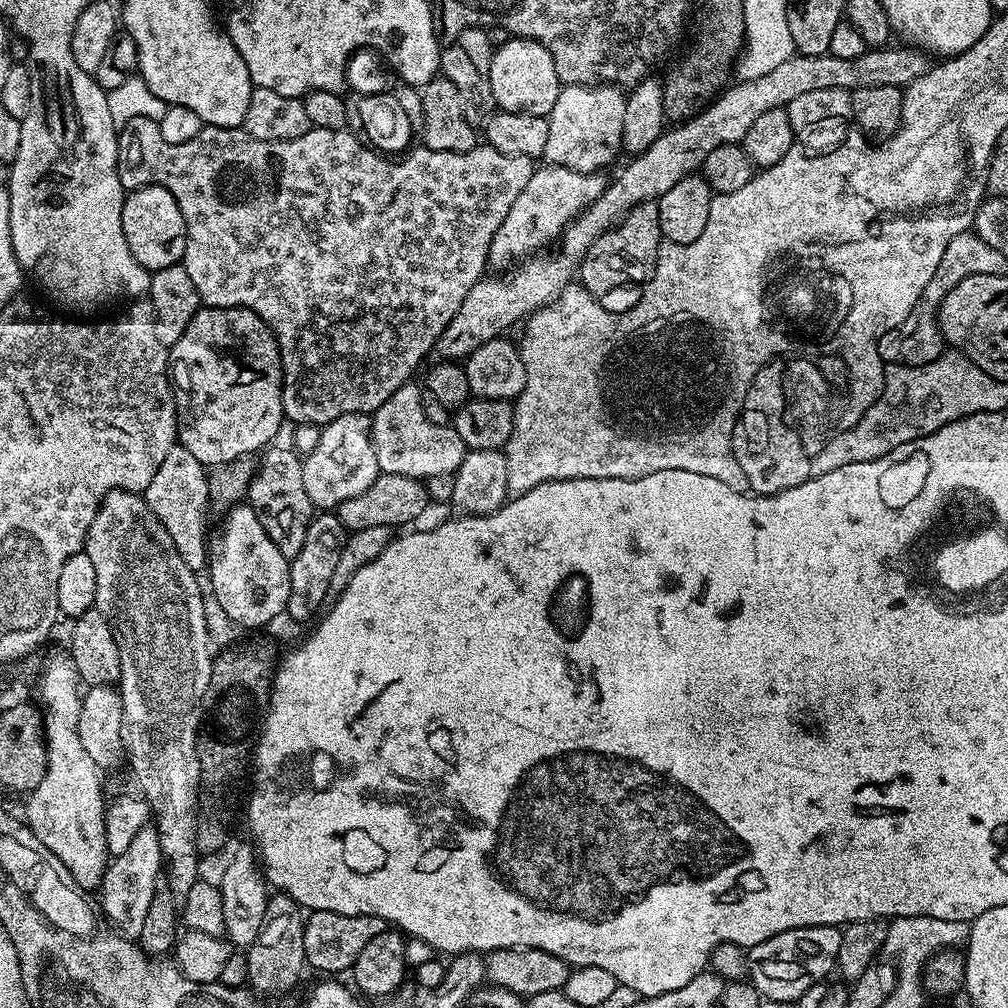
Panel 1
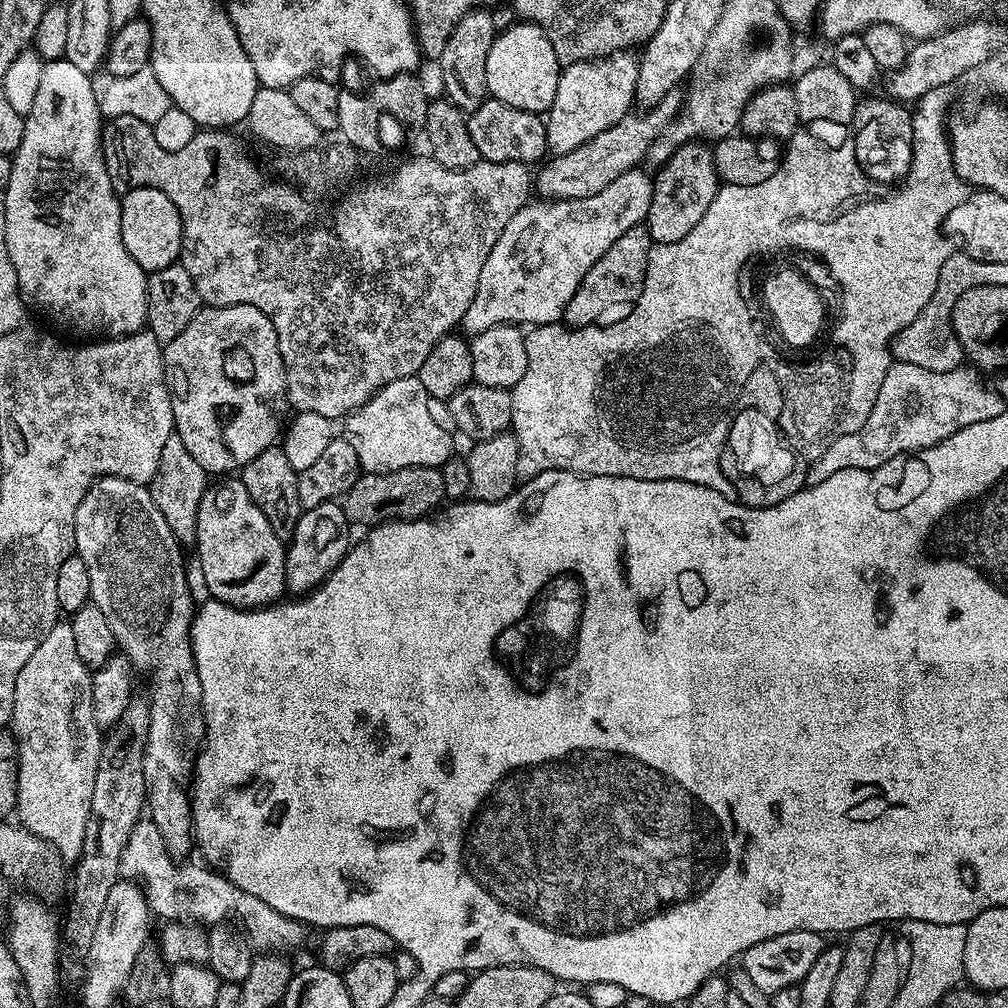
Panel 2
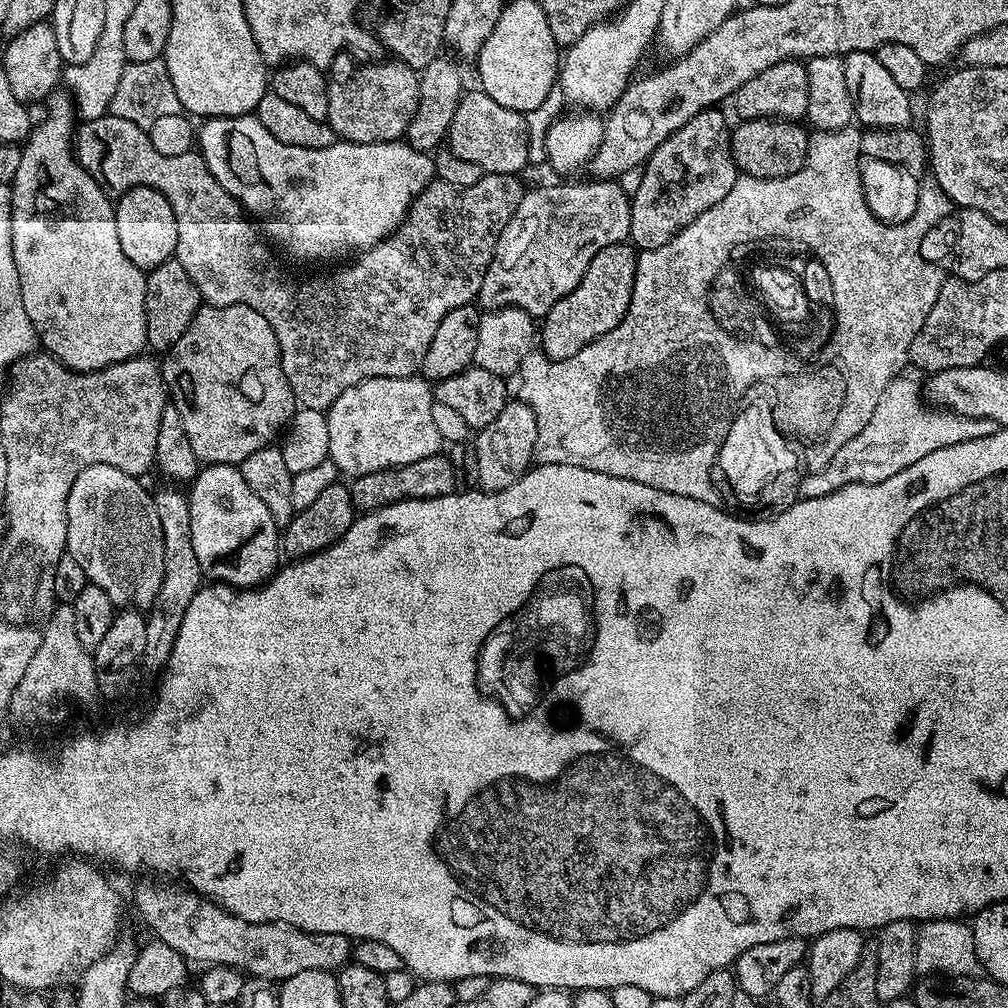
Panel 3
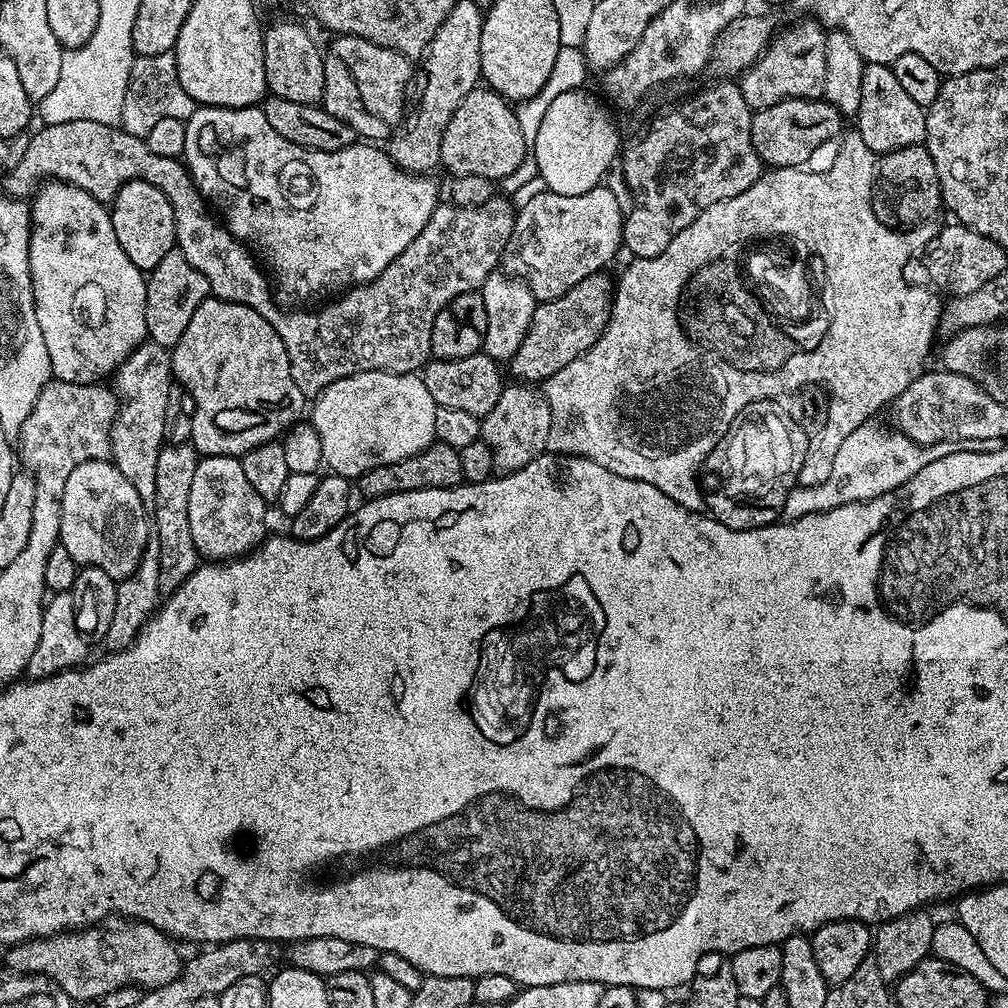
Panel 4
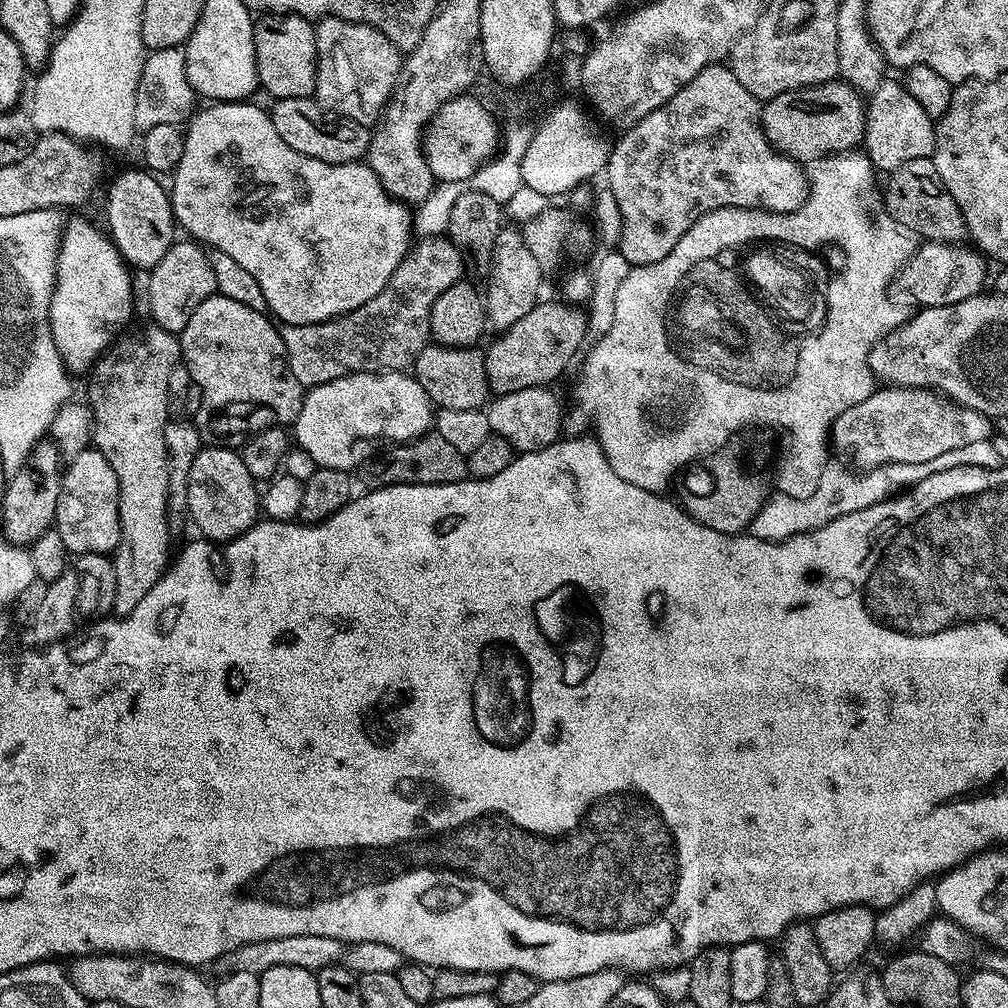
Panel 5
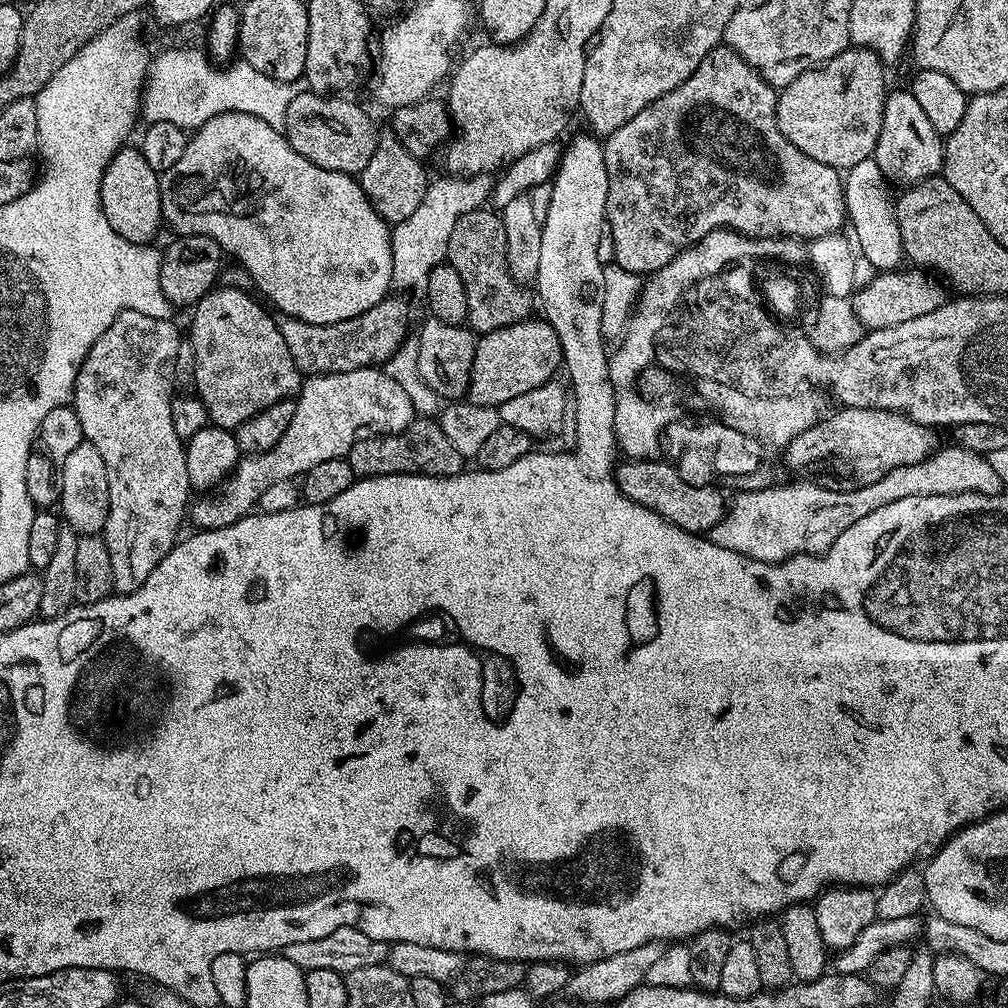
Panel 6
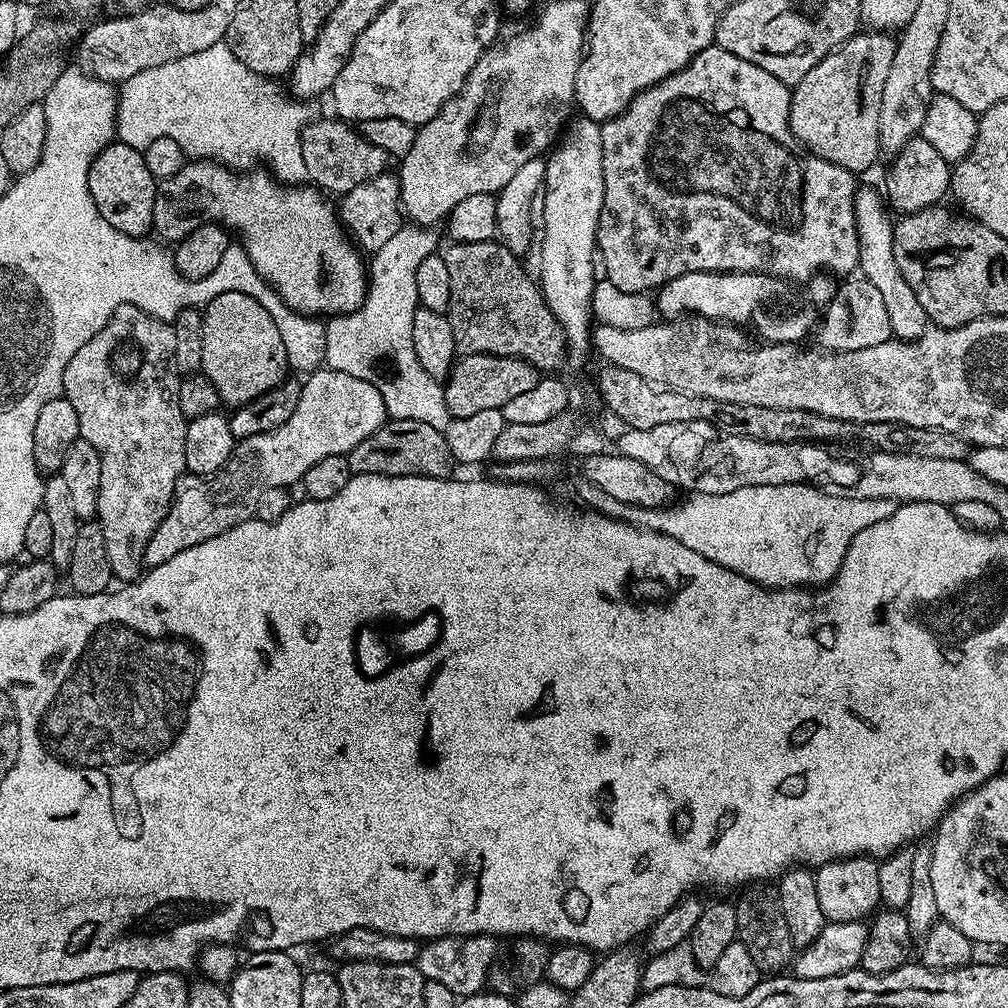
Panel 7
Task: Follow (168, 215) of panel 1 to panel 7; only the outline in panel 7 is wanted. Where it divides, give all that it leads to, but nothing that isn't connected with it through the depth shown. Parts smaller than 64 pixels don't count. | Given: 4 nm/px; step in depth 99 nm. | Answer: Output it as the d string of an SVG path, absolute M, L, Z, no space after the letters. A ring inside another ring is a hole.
M121 142L107 144L94 158L88 175L90 194L98 206L98 214L127 236L147 237L153 231L152 215L156 197L157 179L150 174L141 149Z

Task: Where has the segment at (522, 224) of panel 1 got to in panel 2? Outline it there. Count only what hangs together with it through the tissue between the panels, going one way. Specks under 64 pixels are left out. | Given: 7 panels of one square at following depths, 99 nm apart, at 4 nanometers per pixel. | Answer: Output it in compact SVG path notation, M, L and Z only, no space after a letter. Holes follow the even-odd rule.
M672 91L647 110L629 111L628 115L614 122L614 126L602 130L602 134L590 138L590 142L578 146L578 150L553 155L553 160L545 159L542 164L544 169L537 171L534 176L535 191L547 201L590 198L598 194L598 190L610 186L614 178L622 178L622 174L637 167L647 157L654 138L658 138L660 131L676 117L681 107L681 93Z

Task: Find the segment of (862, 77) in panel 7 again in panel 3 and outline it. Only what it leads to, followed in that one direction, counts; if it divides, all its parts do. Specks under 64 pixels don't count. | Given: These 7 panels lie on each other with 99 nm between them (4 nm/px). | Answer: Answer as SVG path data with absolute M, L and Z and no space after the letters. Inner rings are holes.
M740 120L731 129L732 157L743 175L760 179L780 179L800 170L806 161L810 132L794 120Z

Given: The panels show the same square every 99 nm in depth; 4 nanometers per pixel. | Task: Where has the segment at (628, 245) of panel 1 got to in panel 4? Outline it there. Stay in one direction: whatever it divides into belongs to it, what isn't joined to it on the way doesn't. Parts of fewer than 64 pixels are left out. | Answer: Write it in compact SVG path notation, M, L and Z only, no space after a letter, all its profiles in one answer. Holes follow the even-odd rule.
M603 271L590 274L578 282L578 286L570 286L566 294L547 302L537 303L533 320L518 352L510 361L512 372L524 382L543 382L550 379L558 370L570 366L574 358L578 358L604 332L608 319L612 316L612 298L614 295L613 277L604 276Z

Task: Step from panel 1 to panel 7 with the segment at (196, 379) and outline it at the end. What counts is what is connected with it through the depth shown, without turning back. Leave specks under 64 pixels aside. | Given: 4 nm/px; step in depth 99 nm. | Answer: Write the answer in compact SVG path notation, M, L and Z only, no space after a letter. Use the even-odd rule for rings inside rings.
M218 294L210 303L202 309L201 318L202 338L202 375L207 378L214 390L218 390L218 398L221 405L235 410L244 404L248 404L254 398L266 394L274 386L278 386L289 375L288 359L286 358L286 346L282 346L282 334L278 334L278 326L274 326L274 318L266 314L266 309L258 306L250 294Z

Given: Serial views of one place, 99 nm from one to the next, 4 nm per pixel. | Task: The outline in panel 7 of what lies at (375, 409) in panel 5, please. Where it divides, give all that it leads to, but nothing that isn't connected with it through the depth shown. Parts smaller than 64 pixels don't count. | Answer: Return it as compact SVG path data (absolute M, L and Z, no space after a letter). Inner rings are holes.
M327 366L317 368L301 383L298 407L282 426L266 434L254 434L254 438L237 440L236 449L217 472L180 477L168 512L144 551L145 565L157 568L162 562L174 558L174 554L182 554L182 550L198 546L198 542L206 542L206 538L214 538L253 519L258 494L287 488L295 480L303 480L306 470L310 470L314 462L345 455L388 419L382 394L378 394L370 382L362 382L362 378L352 378L350 374L342 374Z

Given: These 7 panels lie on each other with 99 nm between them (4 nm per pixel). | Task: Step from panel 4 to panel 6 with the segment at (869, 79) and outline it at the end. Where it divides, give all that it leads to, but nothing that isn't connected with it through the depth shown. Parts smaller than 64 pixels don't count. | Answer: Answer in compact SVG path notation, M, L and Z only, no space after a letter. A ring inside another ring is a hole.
M889 91L884 98L882 128L878 134L874 159L878 170L893 185L911 186L919 180L928 180L941 175L944 166L944 140L930 126L922 106L912 96L911 91Z

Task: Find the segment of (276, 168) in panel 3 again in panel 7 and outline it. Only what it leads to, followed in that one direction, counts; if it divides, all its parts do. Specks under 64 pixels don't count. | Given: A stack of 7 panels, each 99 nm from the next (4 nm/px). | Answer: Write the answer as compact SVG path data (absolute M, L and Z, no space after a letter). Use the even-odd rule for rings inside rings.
M210 160L186 162L178 174L157 183L152 215L155 235L164 242L179 242L185 240L199 224L217 223L227 228L229 233L240 235L239 243L246 250L250 262L254 262L254 270L258 270L264 281L275 288L292 311L301 312L303 316L331 318L358 310L368 292L366 260L361 249L346 235L334 204L324 200L328 199L325 193L315 186L285 186L266 172L256 171L260 170L241 174Z

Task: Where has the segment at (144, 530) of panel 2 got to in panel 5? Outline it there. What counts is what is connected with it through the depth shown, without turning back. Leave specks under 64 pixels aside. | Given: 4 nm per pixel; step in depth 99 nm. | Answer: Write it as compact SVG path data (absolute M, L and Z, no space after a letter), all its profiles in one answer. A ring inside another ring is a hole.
M94 446L71 457L63 469L54 531L62 534L62 542L66 542L69 553L76 556L91 552L115 553L120 541L118 474L114 474L108 459Z

